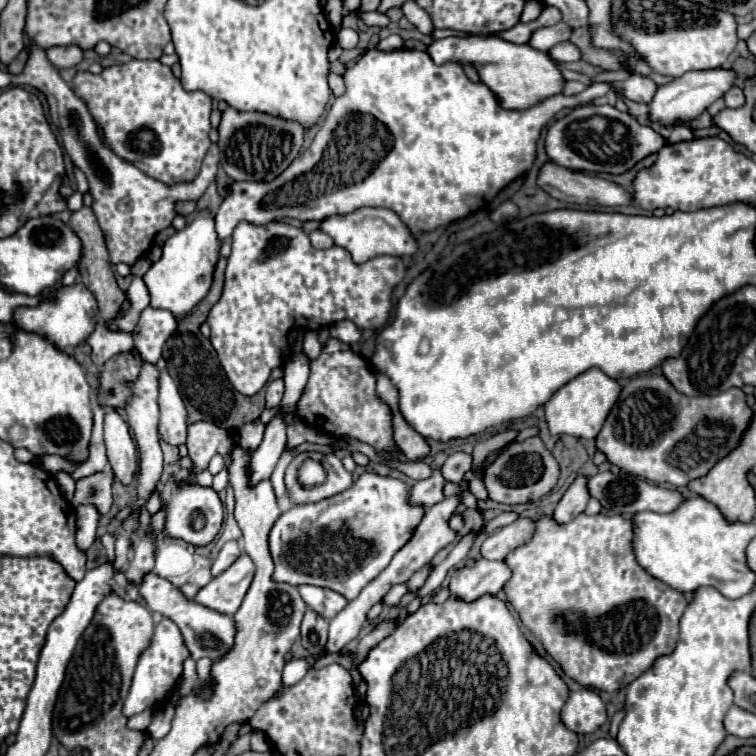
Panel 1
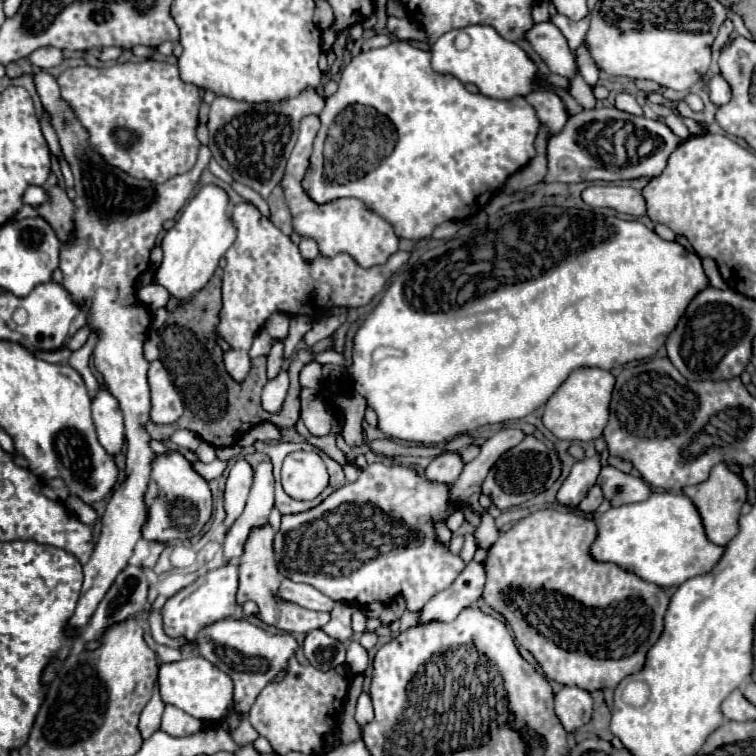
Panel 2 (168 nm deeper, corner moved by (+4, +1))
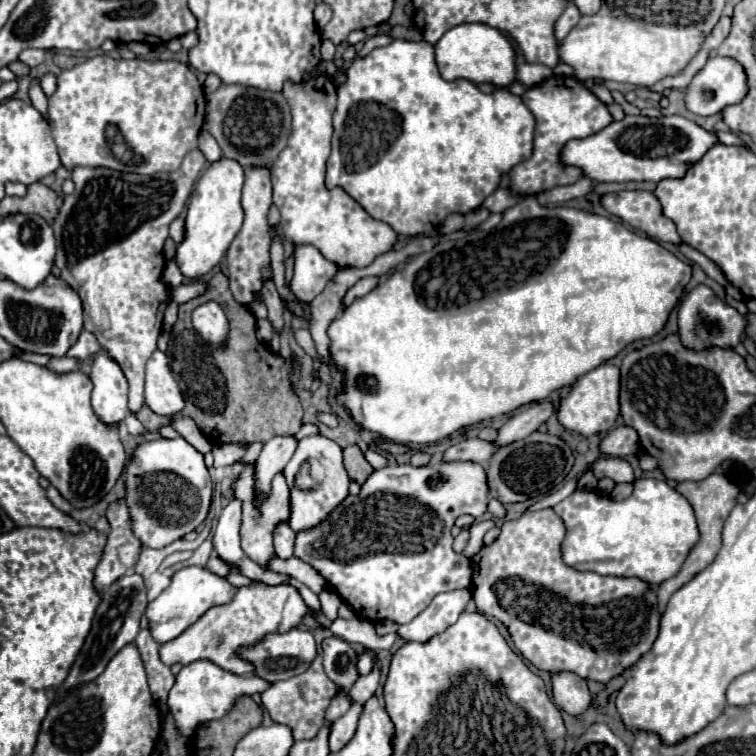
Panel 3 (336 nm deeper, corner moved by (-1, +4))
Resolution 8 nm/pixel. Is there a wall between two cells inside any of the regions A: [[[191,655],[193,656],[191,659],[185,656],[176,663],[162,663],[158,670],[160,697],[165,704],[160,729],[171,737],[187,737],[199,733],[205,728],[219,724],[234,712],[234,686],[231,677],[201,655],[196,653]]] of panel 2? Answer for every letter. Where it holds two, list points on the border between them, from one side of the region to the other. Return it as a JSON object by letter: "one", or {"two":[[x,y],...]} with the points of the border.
{"A":{"two":[[165,704],[174,704],[196,718],[212,719],[216,723]]}}

